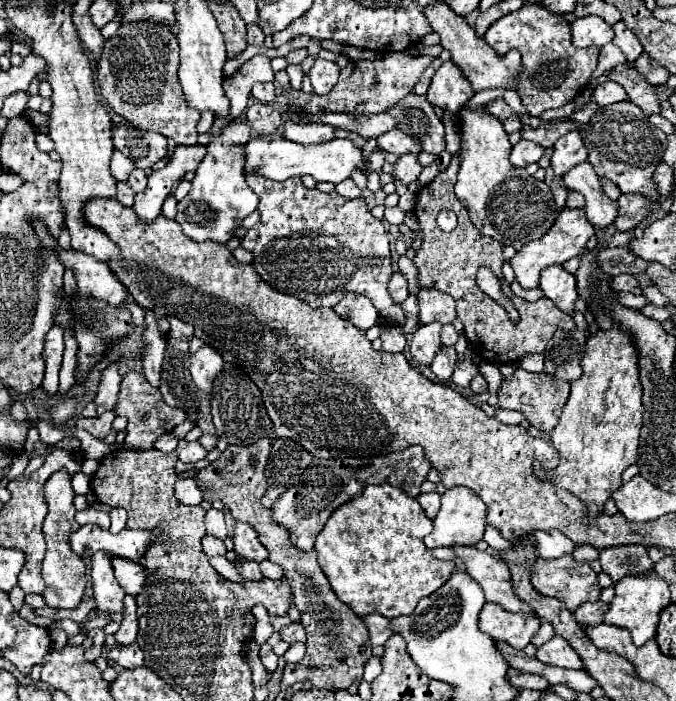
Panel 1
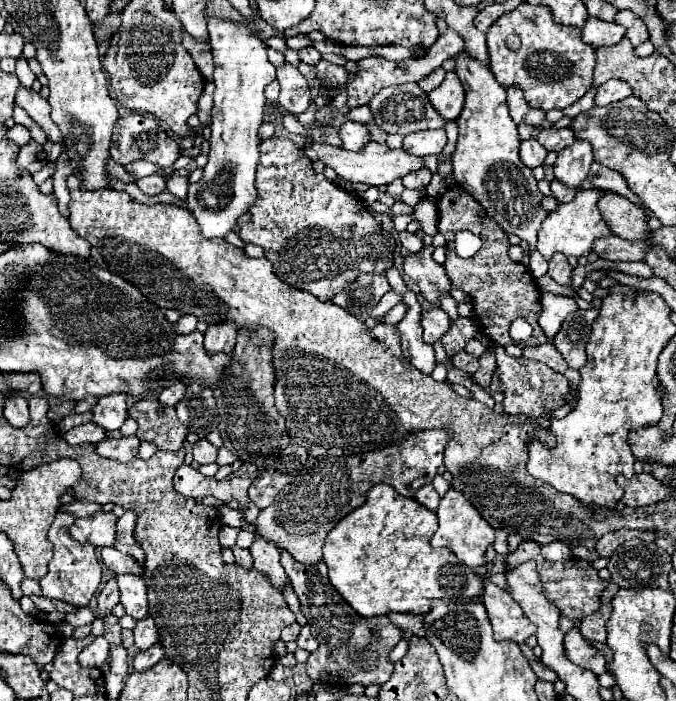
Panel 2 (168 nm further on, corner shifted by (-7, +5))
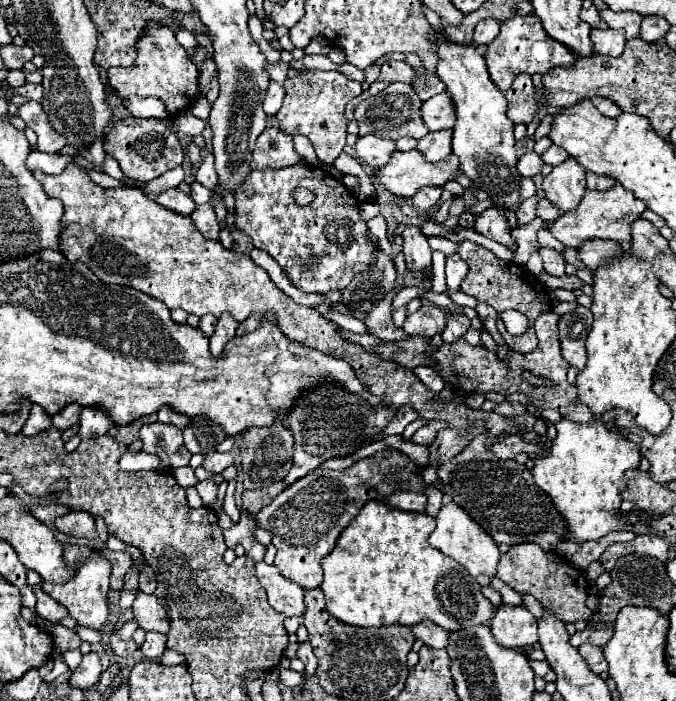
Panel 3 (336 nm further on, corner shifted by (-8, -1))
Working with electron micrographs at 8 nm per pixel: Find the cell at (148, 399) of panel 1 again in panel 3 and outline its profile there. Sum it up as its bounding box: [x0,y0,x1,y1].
[139,424,191,468]

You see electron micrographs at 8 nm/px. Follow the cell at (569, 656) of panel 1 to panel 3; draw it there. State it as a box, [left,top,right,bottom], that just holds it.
[579,644,607,674]

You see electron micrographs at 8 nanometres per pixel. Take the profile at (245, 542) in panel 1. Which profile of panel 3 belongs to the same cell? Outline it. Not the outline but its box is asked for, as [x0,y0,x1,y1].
[255,562,305,616]

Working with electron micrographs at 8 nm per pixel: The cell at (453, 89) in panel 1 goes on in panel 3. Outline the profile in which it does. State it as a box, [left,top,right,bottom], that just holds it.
[421,92,455,132]

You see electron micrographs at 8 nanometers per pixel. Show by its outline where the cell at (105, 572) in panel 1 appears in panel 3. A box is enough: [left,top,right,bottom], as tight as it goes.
[133,592,171,634]

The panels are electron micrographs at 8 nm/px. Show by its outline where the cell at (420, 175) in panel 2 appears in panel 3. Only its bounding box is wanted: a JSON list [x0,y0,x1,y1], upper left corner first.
[413,186,441,212]

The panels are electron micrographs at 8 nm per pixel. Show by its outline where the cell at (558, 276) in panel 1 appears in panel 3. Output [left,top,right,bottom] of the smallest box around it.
[539,248,565,276]

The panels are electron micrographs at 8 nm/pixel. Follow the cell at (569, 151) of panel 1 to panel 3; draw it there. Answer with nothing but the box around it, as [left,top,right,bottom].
[543,158,585,214]

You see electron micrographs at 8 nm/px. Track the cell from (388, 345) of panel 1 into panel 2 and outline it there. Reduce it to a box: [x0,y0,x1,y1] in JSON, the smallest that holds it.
[386,268,436,374]

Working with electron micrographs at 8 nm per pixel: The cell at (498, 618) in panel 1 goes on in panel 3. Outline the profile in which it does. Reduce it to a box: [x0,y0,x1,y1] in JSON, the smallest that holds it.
[491,606,537,648]

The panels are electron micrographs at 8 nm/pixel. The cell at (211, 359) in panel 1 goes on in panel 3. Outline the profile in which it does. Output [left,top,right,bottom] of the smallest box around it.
[211,314,239,358]

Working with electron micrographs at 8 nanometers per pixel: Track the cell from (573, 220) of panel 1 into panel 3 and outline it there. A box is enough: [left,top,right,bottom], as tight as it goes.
[547,184,647,248]

